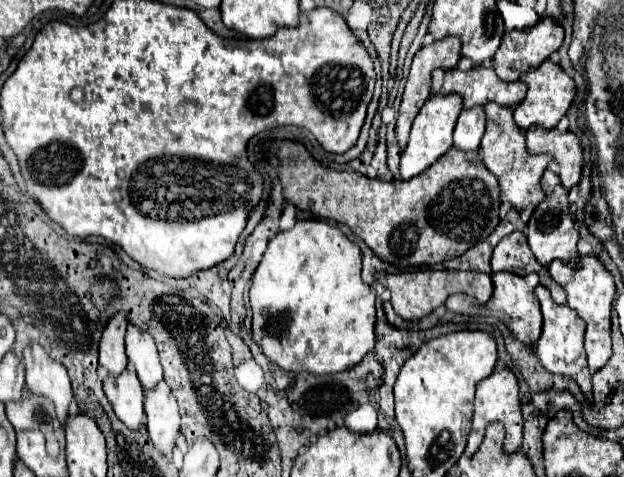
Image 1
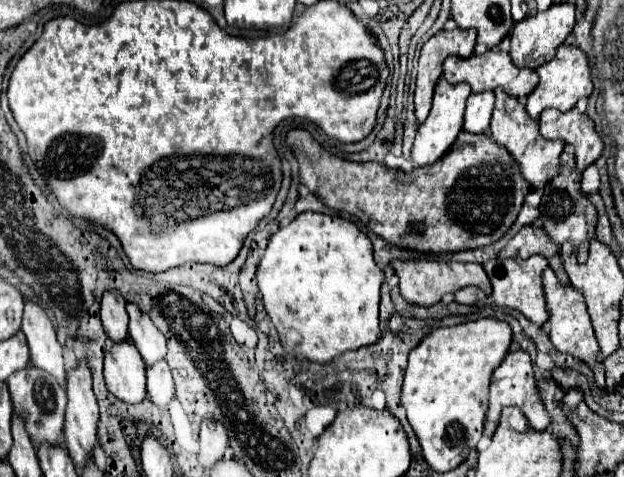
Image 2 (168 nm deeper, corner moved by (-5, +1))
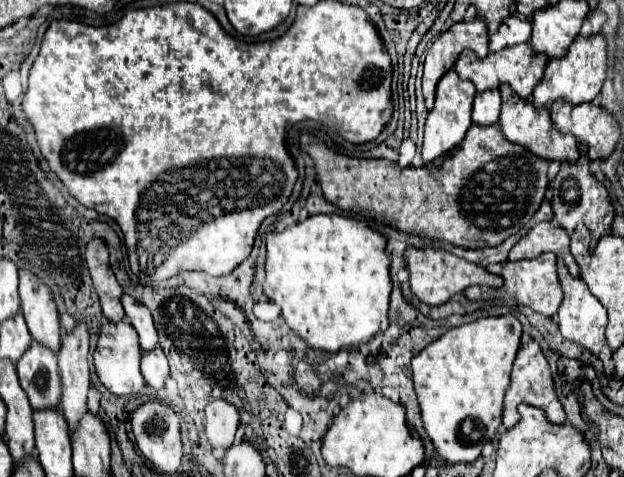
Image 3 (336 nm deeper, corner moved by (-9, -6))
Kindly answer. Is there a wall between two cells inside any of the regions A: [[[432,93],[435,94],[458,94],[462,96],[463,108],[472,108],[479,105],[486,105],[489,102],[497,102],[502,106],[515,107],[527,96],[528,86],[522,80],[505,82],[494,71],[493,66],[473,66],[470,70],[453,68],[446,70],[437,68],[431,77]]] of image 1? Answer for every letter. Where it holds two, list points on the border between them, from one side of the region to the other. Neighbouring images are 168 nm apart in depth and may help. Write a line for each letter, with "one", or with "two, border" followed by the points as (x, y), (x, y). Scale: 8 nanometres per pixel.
A: one

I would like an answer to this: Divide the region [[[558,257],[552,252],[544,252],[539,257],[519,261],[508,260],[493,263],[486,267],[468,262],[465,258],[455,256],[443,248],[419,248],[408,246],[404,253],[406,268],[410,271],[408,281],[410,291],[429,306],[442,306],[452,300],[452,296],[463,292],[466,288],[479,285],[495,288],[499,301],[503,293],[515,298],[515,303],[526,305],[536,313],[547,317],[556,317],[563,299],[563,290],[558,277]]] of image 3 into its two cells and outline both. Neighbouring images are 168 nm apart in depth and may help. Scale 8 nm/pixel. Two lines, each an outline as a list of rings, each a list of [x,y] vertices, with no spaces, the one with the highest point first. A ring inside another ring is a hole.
[[[408,246],[404,253],[406,268],[410,271],[408,281],[410,291],[429,306],[442,306],[452,300],[452,296],[463,292],[466,288],[479,285],[481,287],[500,289],[503,286],[503,277],[488,272],[486,267],[468,262],[465,258],[455,256],[443,248],[419,248]]]
[[[544,252],[539,257],[519,261],[508,260],[503,263],[493,263],[486,266],[486,270],[503,277],[504,283],[500,289],[496,289],[499,301],[503,293],[509,298],[515,298],[515,303],[526,305],[536,313],[547,317],[556,317],[563,299],[563,290],[558,277],[558,257],[552,252]]]

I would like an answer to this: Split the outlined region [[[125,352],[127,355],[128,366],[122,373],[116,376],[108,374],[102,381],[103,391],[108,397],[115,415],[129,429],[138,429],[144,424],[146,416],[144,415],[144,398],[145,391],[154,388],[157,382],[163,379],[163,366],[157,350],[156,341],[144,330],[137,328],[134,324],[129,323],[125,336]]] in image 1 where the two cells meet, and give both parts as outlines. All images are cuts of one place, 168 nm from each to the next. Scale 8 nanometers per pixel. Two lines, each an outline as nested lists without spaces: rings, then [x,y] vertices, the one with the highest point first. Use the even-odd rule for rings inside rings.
[[[129,323],[125,336],[125,352],[128,366],[135,370],[145,391],[154,388],[154,385],[163,379],[159,351],[149,332]]]
[[[127,366],[116,376],[108,374],[102,381],[103,391],[108,397],[115,415],[129,429],[138,429],[144,424],[145,390],[132,367]]]

